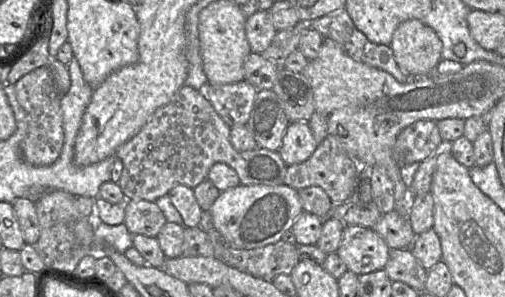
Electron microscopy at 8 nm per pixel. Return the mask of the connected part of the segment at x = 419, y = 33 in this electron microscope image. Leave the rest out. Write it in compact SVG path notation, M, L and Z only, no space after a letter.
M416 19L396 28L390 47L401 70L412 77L435 73L443 59L443 43L436 32Z

